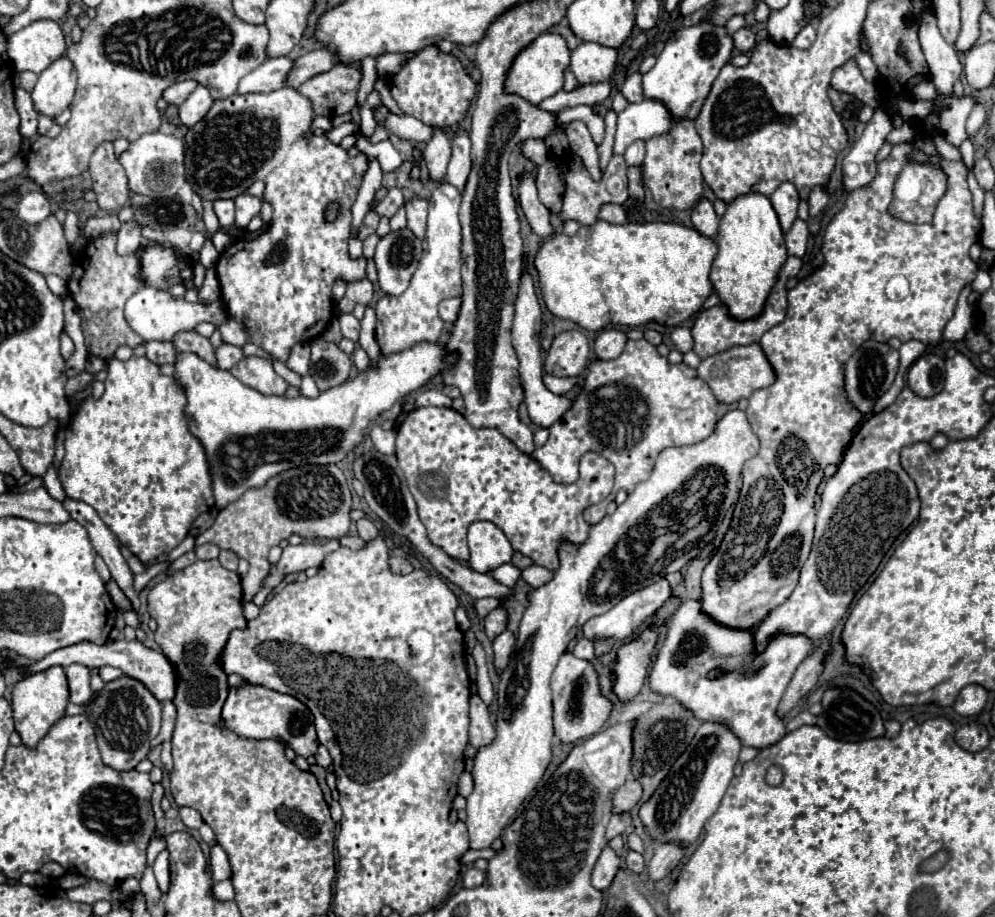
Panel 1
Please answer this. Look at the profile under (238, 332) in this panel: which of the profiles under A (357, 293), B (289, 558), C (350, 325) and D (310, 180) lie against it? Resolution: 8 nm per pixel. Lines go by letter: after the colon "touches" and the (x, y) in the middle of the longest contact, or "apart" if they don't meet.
A: apart
B: apart
C: apart
D: touches (242, 324)

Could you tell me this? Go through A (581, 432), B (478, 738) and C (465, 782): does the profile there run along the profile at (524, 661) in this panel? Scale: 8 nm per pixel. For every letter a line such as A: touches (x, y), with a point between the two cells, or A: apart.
A: touches (674, 446)
B: touches (494, 730)
C: touches (472, 785)

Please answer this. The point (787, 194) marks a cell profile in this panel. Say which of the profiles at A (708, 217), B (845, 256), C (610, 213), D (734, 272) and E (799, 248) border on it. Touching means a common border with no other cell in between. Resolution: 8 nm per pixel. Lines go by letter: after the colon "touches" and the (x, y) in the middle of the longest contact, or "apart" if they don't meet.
A: apart
B: apart
C: apart
D: touches (777, 215)
E: touches (791, 226)

